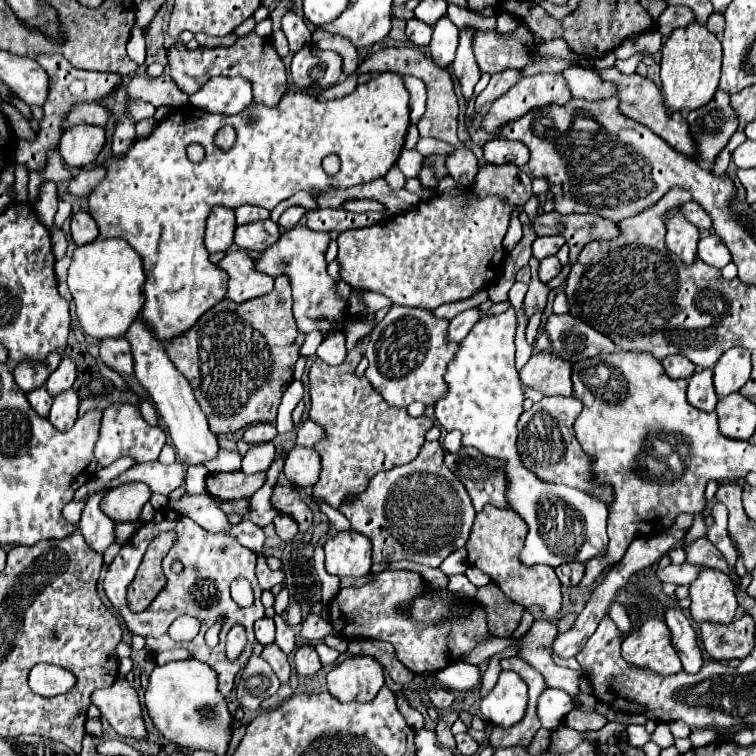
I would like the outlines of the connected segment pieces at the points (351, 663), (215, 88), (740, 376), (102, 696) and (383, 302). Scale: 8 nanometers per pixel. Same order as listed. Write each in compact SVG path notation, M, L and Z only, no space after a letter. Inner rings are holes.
M373 656L347 658L327 674L327 688L341 702L371 702L383 684L383 666Z
M211 78L199 92L189 96L191 104L205 112L233 116L251 106L251 82L237 78Z
M741 346L727 350L717 360L713 372L715 372L715 392L719 398L741 390L751 374L751 352Z
M117 678L113 686L99 688L91 694L91 702L101 710L101 716L123 736L145 738L145 724L141 718L137 692L127 680Z
M361 290L360 295L362 300L365 302L365 305L373 313L384 307L391 307L393 305L393 303L387 297L375 292Z

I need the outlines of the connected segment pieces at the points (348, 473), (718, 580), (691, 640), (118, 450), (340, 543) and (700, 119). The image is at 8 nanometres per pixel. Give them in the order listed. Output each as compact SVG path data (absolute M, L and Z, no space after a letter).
M356 346L348 351L347 357L339 366L329 366L323 360L315 360L311 370L309 370L309 394L311 394L311 410L309 418L317 424L321 424L327 432L327 438L315 444L315 450L321 454L321 476L317 484L313 486L313 496L321 498L333 506L339 506L345 494L351 492L363 492L369 486L369 480L379 472L379 470L389 470L389 466L401 466L411 462L421 446L425 444L425 434L433 426L433 420L429 416L419 416L413 418L407 414L403 408L391 408L383 396L371 388L369 380L357 378L355 376L355 366L363 357L363 349Z
M705 568L699 578L689 586L691 618L701 622L729 624L735 618L737 596L733 580L719 570Z
M669 608L665 612L665 622L671 630L671 643L675 646L677 656L681 658L683 670L689 674L699 672L699 668L703 666L703 654L697 646L695 630L689 628L691 624L685 618L685 614L679 608Z
M111 404L109 408L105 408L103 420L101 420L101 430L99 430L99 440L95 444L95 458L97 458L99 466L109 466L123 456L133 458L135 464L155 462L159 458L159 452L163 446L165 446L165 432L159 426L157 428L149 426L141 416L139 406Z
M341 530L325 542L325 568L335 576L365 576L371 568L371 540L355 530Z
M717 90L709 104L687 114L687 124L695 142L695 158L713 164L737 132L737 116L729 104L729 94Z

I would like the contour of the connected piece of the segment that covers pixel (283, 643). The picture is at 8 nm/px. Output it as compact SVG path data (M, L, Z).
M275 616L275 626L277 626L277 638L275 638L275 644L285 652L293 652L295 650L295 632L293 628L281 618L281 616Z

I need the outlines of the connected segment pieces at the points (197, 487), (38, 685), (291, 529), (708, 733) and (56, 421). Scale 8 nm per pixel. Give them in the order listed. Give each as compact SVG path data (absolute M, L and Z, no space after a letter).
M205 466L187 468L185 490L189 494L207 494L207 490L205 490L205 478L207 478L207 468Z
M37 664L29 674L29 688L39 696L65 694L71 688L75 688L75 684L77 684L75 676L61 666Z
M279 512L275 516L275 528L277 528L277 534L281 536L283 542L291 542L297 534L299 534L299 526L295 522L295 518L291 514L285 514L285 512Z
M699 728L699 730L693 730L689 738L691 738L693 746L707 746L707 744L717 740L717 730L713 730L713 728Z
M71 390L71 392L63 392L63 394L59 394L57 398L55 398L55 402L53 402L53 408L51 408L51 412L49 412L49 422L57 428L57 430L61 430L61 432L65 432L65 430L69 430L71 426L73 426L73 422L77 420L77 408L79 408L79 398L77 398L77 394Z

